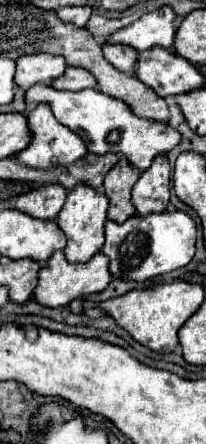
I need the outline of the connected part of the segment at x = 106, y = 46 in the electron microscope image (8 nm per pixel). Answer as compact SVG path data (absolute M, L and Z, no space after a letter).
M101 42L101 50L103 56L121 72L125 74L133 74L133 66L135 66L135 56L137 50L127 46L127 44L109 44L109 42Z

